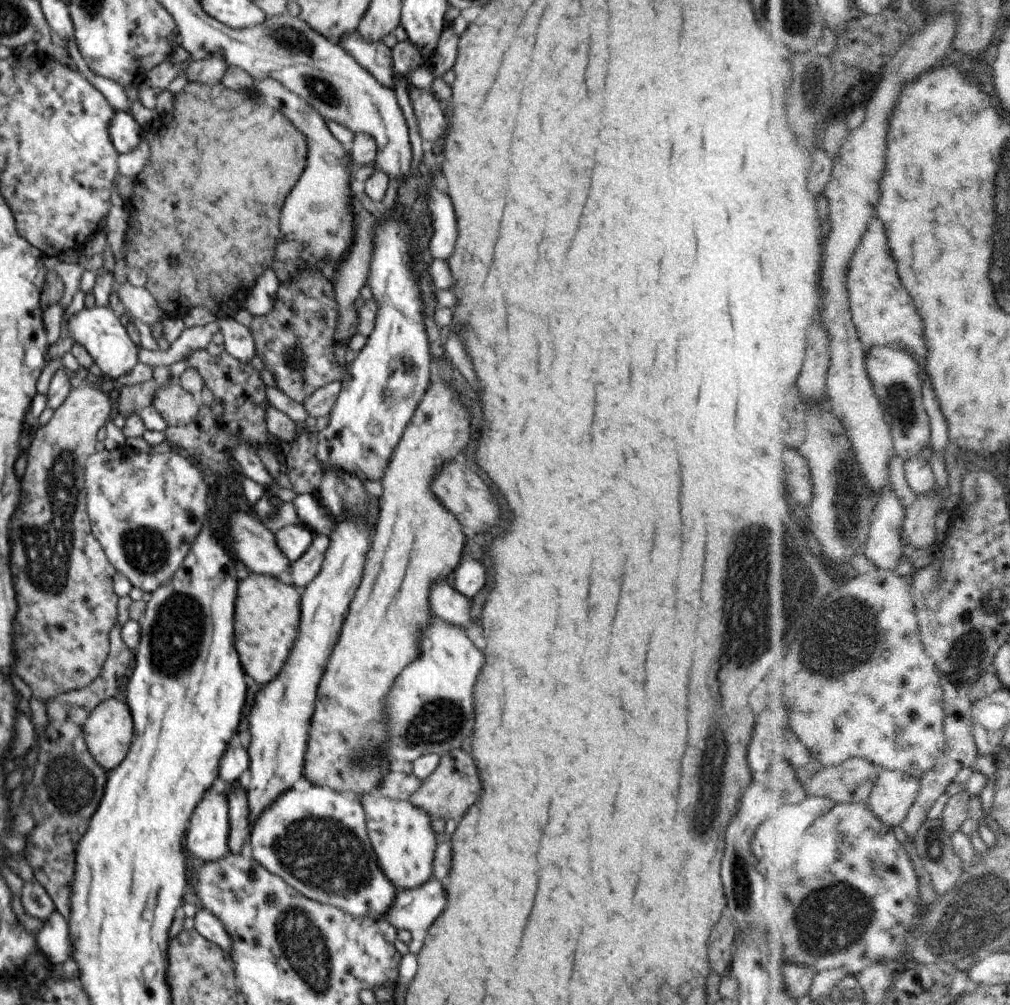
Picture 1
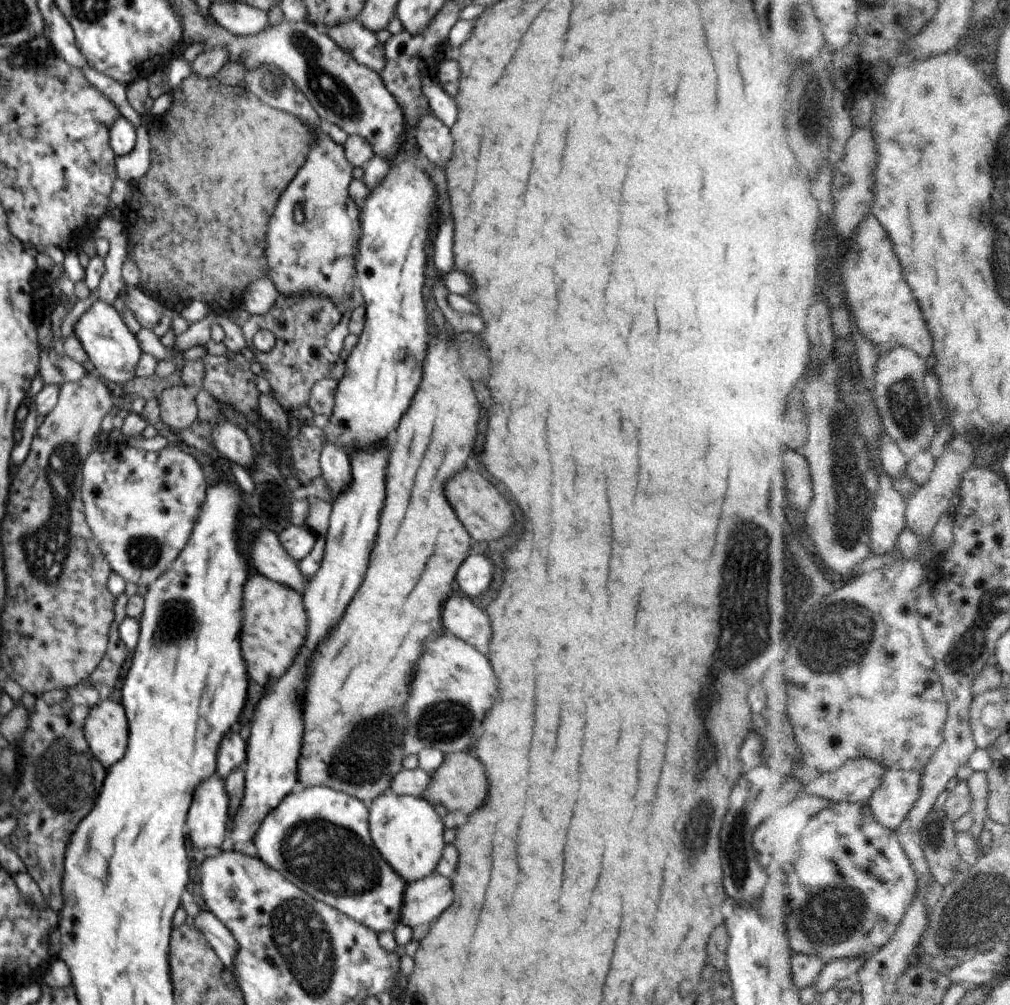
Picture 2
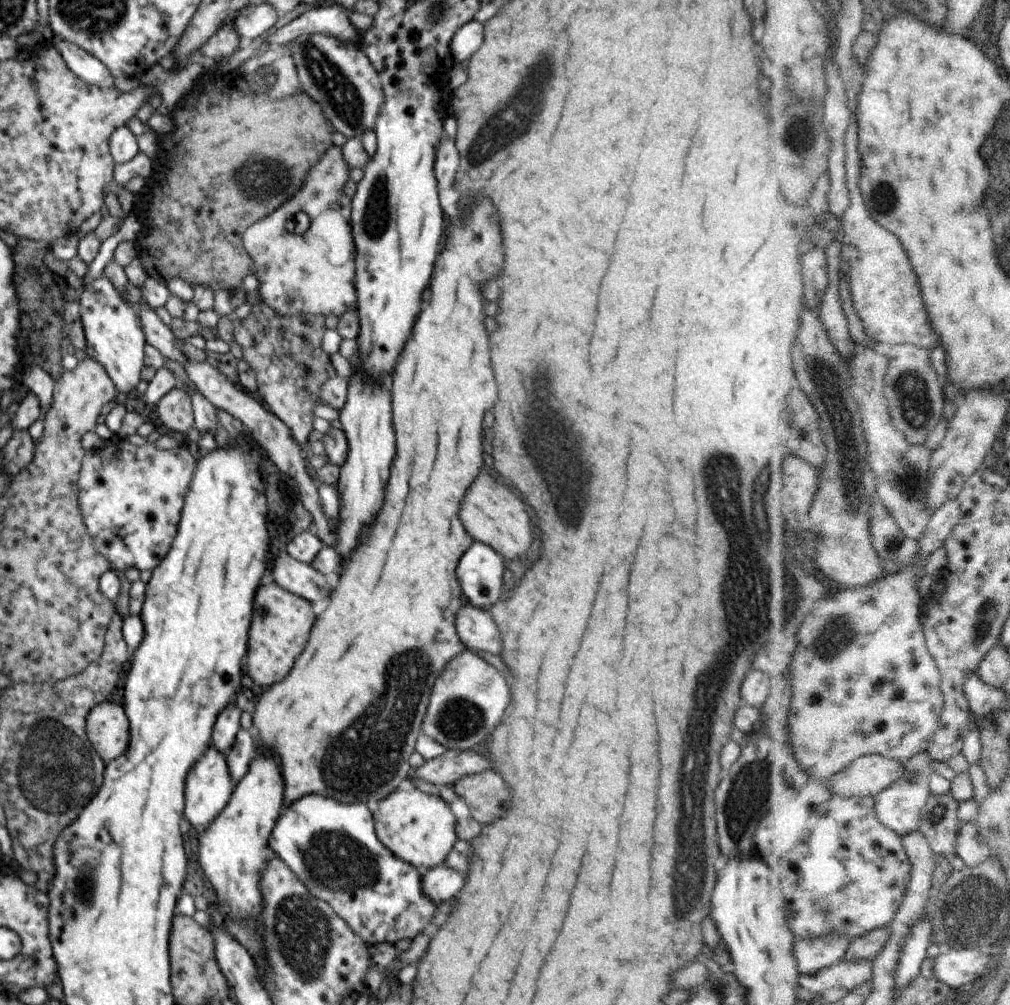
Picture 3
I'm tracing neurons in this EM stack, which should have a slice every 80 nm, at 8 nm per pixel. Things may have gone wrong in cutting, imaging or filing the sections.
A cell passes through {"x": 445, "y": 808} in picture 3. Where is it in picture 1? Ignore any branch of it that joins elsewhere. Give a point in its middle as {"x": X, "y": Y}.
{"x": 403, "y": 837}

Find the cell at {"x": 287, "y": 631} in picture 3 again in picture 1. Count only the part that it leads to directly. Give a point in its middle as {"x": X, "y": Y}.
{"x": 268, "y": 612}

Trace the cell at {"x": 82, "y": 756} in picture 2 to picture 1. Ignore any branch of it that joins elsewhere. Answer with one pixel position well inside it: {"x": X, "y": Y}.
{"x": 64, "y": 796}

